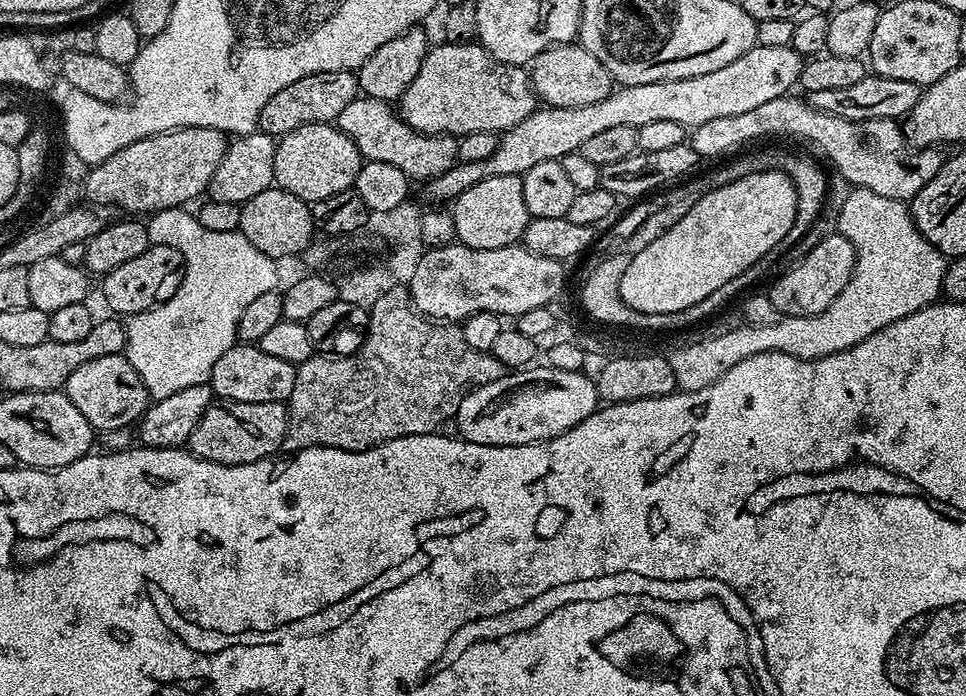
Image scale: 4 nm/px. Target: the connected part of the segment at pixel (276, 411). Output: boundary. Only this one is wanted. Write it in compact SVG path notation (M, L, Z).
M225 400L213 402L198 418L198 426L190 434L186 445L187 451L194 453L198 458L215 464L249 464L275 457L283 449L284 439L288 437L288 409L278 402L238 402Z

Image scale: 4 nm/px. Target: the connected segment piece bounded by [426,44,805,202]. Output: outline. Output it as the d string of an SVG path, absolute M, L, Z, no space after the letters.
M756 44L742 58L734 58L730 66L722 66L719 70L710 70L710 74L698 74L694 78L678 78L677 80L659 80L646 82L638 86L613 87L612 93L598 102L590 102L590 106L574 106L573 108L537 107L522 122L509 128L500 136L500 144L482 162L457 162L446 174L427 181L428 196L432 200L451 202L460 197L470 186L495 176L523 177L530 166L538 166L538 162L547 160L563 161L565 156L579 153L582 145L601 132L613 126L630 126L638 129L646 126L646 122L669 121L678 122L685 130L702 126L702 122L711 122L713 118L730 118L738 114L746 114L746 110L754 110L764 103L779 96L787 96L793 91L800 79L800 71L805 57L795 52L791 46L762 46Z

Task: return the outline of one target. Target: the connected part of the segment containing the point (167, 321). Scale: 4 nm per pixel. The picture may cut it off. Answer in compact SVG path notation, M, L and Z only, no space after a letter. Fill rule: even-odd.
M239 230L201 231L199 235L197 240L179 241L184 267L176 293L154 308L133 312L126 320L123 355L138 370L138 378L142 378L153 401L186 390L186 386L208 384L214 362L237 343L236 325L242 310L254 298L278 288L277 261L262 254Z

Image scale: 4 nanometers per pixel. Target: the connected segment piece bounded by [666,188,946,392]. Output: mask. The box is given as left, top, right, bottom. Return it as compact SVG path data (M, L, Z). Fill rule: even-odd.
M852 188L849 196L845 198L844 205L840 208L839 235L845 236L852 243L856 251L856 265L852 277L840 294L830 302L822 314L813 316L780 316L773 324L750 324L730 331L725 335L705 335L705 340L696 340L685 348L676 348L672 353L667 353L666 359L670 370L676 379L679 391L693 392L710 386L726 370L738 366L746 358L763 352L785 352L796 356L800 360L817 360L830 354L838 354L890 326L890 322L898 322L898 318L906 318L927 304L937 303L941 299L944 286L944 269L946 257L942 255L933 244L926 242L926 238L912 221L909 205L903 200L882 198L882 194L874 194L865 188Z

